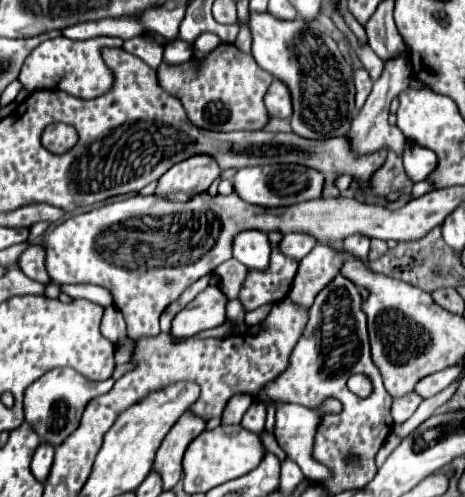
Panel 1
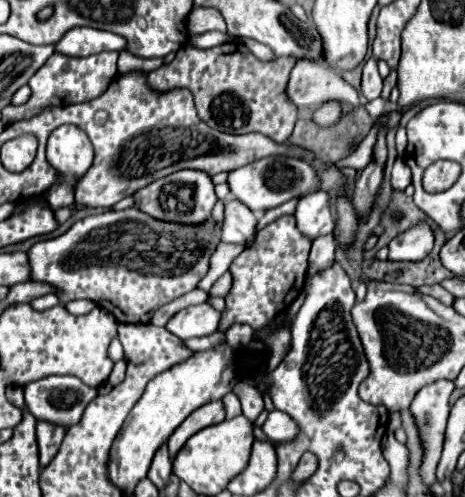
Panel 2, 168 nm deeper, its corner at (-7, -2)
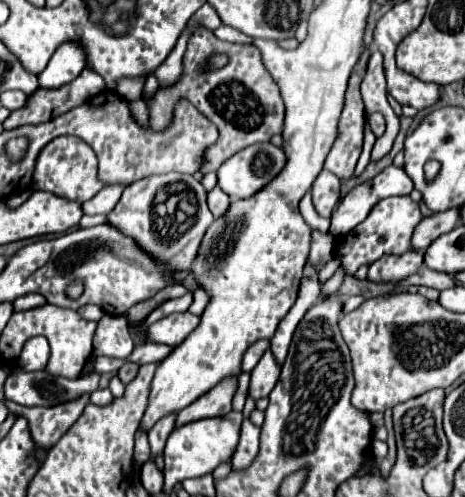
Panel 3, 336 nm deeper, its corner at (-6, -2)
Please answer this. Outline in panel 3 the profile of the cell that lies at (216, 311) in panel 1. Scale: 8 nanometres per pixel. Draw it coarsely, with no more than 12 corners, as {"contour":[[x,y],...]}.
{"contour":[[189,311],[153,323],[149,341],[177,347],[197,329]]}

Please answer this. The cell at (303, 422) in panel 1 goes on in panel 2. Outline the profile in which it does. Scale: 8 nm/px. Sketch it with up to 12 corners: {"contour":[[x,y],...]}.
{"contour":[[276,409],[268,413],[262,431],[270,441],[290,441],[296,423]]}

